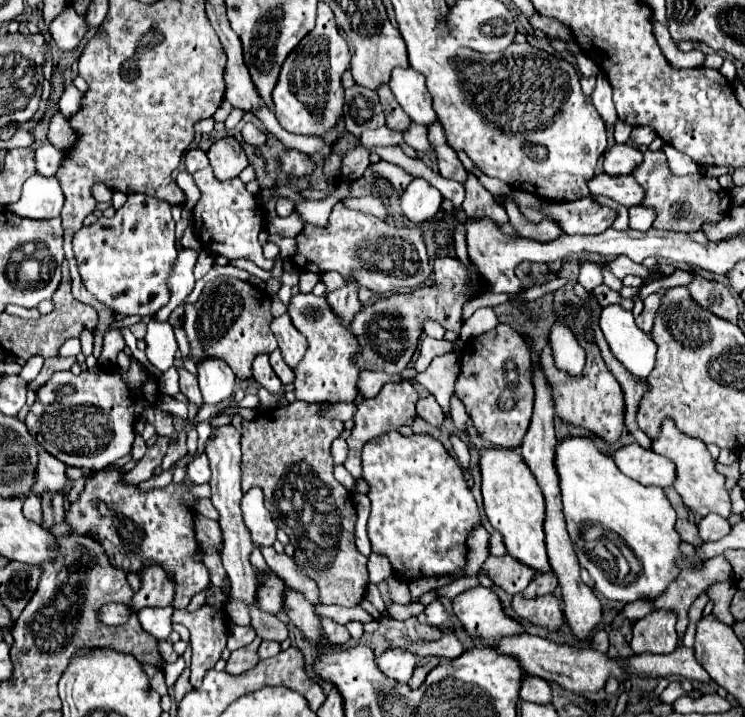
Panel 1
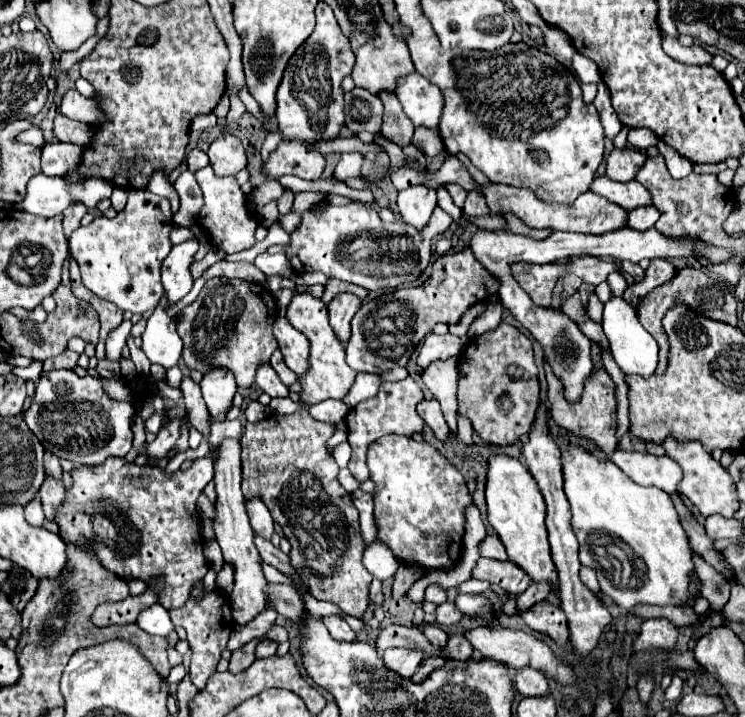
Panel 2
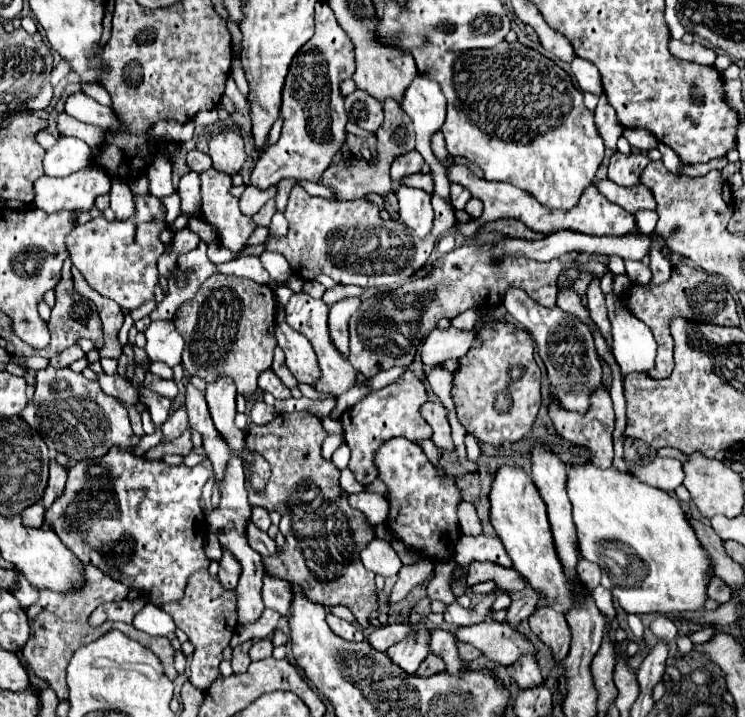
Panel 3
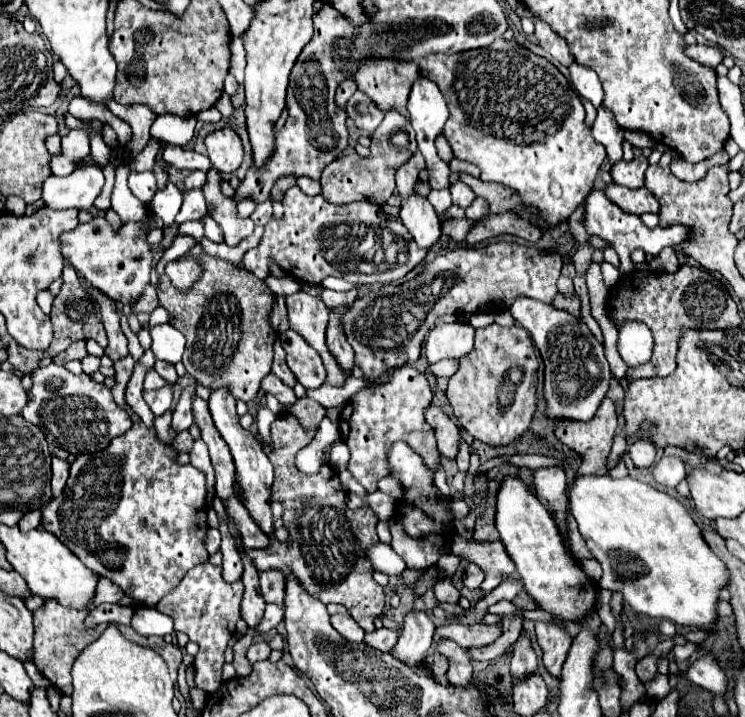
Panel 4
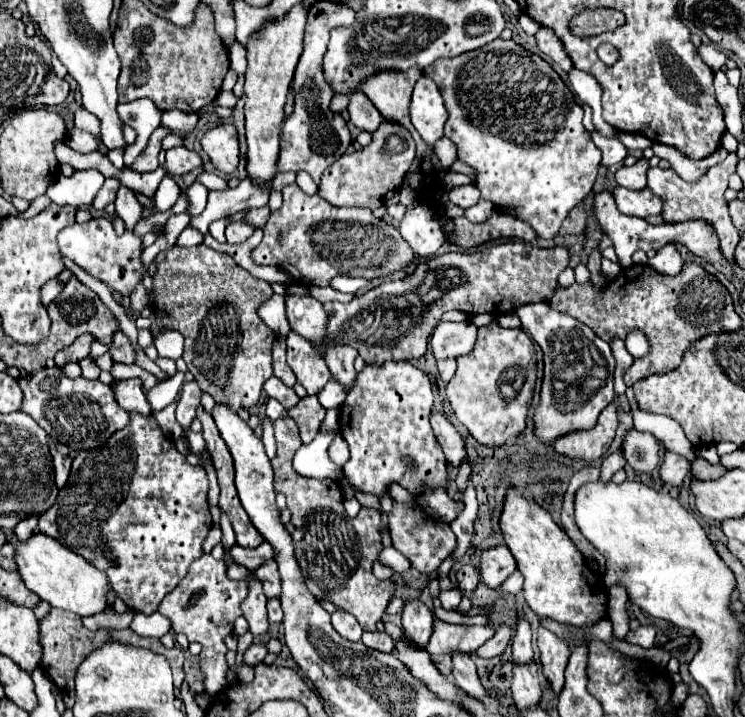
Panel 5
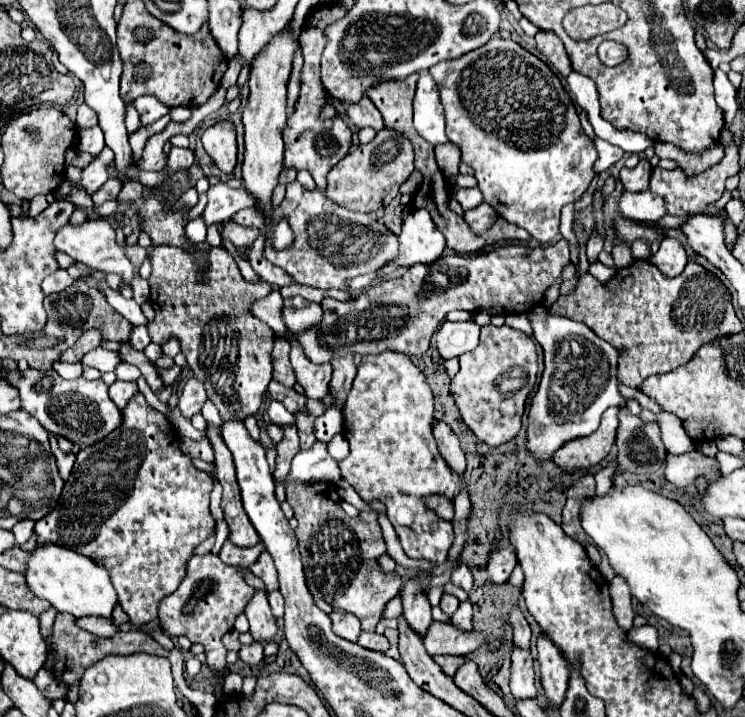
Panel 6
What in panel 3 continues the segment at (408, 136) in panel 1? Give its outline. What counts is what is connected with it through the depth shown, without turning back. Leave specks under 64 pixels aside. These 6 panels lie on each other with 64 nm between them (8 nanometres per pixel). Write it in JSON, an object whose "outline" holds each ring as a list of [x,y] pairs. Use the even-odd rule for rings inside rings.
{"outline":[[[440,132],[432,134],[430,146],[432,146],[432,152],[434,152],[434,156],[436,156],[438,160],[444,160],[444,158],[448,156],[448,152],[446,152],[446,144],[444,144],[444,136],[442,136]]]}

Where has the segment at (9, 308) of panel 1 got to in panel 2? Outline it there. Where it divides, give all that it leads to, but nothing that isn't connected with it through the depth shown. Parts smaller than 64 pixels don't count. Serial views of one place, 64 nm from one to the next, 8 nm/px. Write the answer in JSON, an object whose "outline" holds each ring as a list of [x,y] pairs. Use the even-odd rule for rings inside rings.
{"outline":[[[36,306],[32,312],[26,312],[26,310],[22,310],[22,308],[12,308],[9,310],[12,314],[16,314],[16,316],[20,316],[22,320],[32,320],[32,322],[44,322],[46,320],[46,312],[44,312],[44,308],[42,306]]]}

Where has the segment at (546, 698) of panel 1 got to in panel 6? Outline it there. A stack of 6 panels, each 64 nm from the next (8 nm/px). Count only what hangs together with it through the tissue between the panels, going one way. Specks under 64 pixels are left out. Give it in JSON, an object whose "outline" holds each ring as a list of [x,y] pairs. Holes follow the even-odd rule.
{"outline":[[[518,608],[510,612],[510,622],[514,628],[514,646],[530,650],[530,624],[526,622],[526,618]]]}

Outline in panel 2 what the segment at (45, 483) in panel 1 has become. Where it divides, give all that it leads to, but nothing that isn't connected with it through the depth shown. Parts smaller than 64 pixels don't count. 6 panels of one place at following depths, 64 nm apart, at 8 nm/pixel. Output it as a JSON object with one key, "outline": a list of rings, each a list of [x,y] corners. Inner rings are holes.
{"outline":[[[44,452],[44,472],[46,472],[46,478],[56,478],[56,480],[62,478],[60,460],[50,452]]]}

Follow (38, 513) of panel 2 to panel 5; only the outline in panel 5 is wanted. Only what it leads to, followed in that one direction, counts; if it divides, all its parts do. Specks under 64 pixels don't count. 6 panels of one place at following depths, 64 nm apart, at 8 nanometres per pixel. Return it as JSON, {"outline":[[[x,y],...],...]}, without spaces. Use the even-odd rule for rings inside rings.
{"outline":[[[28,516],[28,518],[24,518],[24,520],[14,528],[14,534],[24,540],[26,536],[30,536],[30,534],[36,530],[36,526],[38,526],[38,516]]]}

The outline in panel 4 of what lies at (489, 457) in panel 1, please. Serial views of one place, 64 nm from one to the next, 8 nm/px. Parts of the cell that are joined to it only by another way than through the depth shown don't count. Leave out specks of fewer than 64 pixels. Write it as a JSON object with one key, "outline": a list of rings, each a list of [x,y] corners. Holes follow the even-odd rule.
{"outline":[[[506,474],[496,494],[496,530],[516,564],[516,572],[524,582],[524,590],[534,602],[550,614],[564,620],[578,620],[594,608],[596,584],[580,570],[578,562],[564,548],[564,540],[534,490],[518,476]]]}

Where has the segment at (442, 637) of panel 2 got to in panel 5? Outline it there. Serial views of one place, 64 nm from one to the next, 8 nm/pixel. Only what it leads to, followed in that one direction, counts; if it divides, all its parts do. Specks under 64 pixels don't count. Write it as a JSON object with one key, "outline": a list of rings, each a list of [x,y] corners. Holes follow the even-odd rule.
{"outline":[[[452,652],[452,682],[462,688],[466,694],[474,698],[484,698],[488,696],[486,690],[482,688],[478,674],[476,674],[476,664],[466,652]]]}

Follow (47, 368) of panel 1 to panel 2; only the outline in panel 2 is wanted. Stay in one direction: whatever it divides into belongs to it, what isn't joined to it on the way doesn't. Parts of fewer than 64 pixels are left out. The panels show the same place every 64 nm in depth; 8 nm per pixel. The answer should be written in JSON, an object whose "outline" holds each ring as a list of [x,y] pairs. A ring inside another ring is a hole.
{"outline":[[[66,350],[60,356],[52,358],[52,368],[70,368],[72,370],[76,366],[76,362],[78,362],[78,354]]]}

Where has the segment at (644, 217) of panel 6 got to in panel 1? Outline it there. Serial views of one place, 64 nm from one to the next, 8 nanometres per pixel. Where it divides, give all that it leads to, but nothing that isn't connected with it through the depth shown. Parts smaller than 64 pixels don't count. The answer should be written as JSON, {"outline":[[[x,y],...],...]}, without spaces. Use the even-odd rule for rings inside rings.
{"outline":[[[596,174],[588,180],[590,194],[602,194],[616,200],[622,206],[636,206],[642,202],[642,186],[628,174],[628,176],[610,176],[610,174]]]}

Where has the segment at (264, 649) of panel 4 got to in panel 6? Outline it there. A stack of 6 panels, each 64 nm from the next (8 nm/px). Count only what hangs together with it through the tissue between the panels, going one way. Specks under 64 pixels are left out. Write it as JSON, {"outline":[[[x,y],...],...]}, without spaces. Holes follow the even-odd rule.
{"outline":[[[254,642],[254,644],[250,644],[250,646],[242,646],[240,652],[238,652],[238,656],[240,656],[242,662],[246,662],[246,664],[250,664],[250,666],[256,666],[256,664],[260,664],[262,658],[264,658],[264,648],[262,648],[260,642]]]}

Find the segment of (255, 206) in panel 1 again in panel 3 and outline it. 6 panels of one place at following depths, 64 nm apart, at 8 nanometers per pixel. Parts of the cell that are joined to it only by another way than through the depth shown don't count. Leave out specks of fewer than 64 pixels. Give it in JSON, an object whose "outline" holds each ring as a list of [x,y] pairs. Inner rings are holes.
{"outline":[[[214,168],[206,170],[200,174],[200,182],[202,182],[202,220],[206,220],[208,224],[212,224],[218,230],[218,238],[220,244],[224,248],[228,248],[230,252],[240,252],[246,244],[250,234],[256,228],[256,222],[250,216],[244,216],[240,212],[240,202],[236,196],[230,194],[232,190],[232,176],[216,172]],[[264,252],[260,256],[260,260],[262,260],[262,264],[268,270],[272,280],[288,280],[292,276],[292,268],[290,268],[290,264],[286,262],[286,258],[282,254]]]}

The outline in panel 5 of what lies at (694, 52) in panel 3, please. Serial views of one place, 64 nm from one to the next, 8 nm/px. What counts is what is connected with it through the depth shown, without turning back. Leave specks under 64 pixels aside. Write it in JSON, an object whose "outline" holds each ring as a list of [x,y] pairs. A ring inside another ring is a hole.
{"outline":[[[702,44],[702,46],[696,48],[696,52],[698,52],[698,56],[702,58],[702,62],[708,64],[712,70],[720,70],[720,68],[724,66],[724,62],[728,60],[728,56],[726,56],[724,52],[720,52],[718,48],[714,48],[714,46]]]}

